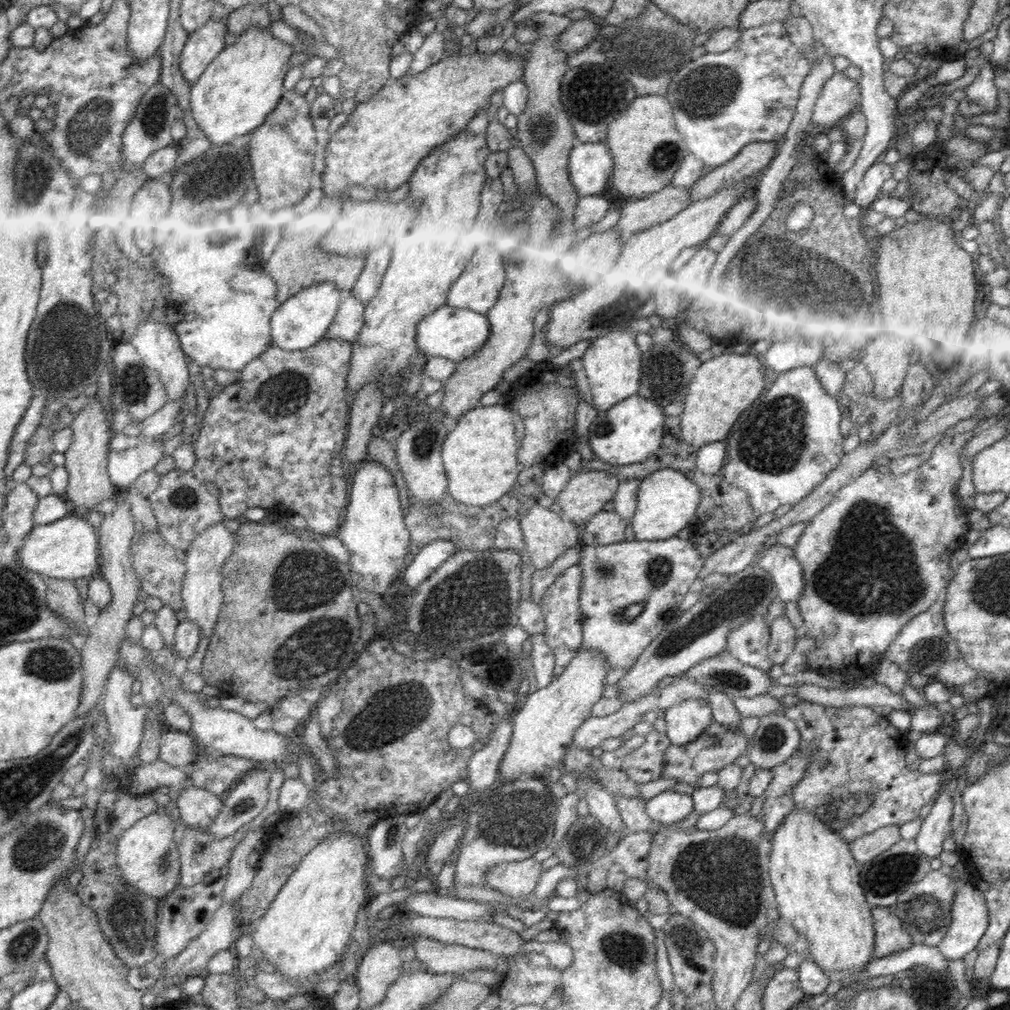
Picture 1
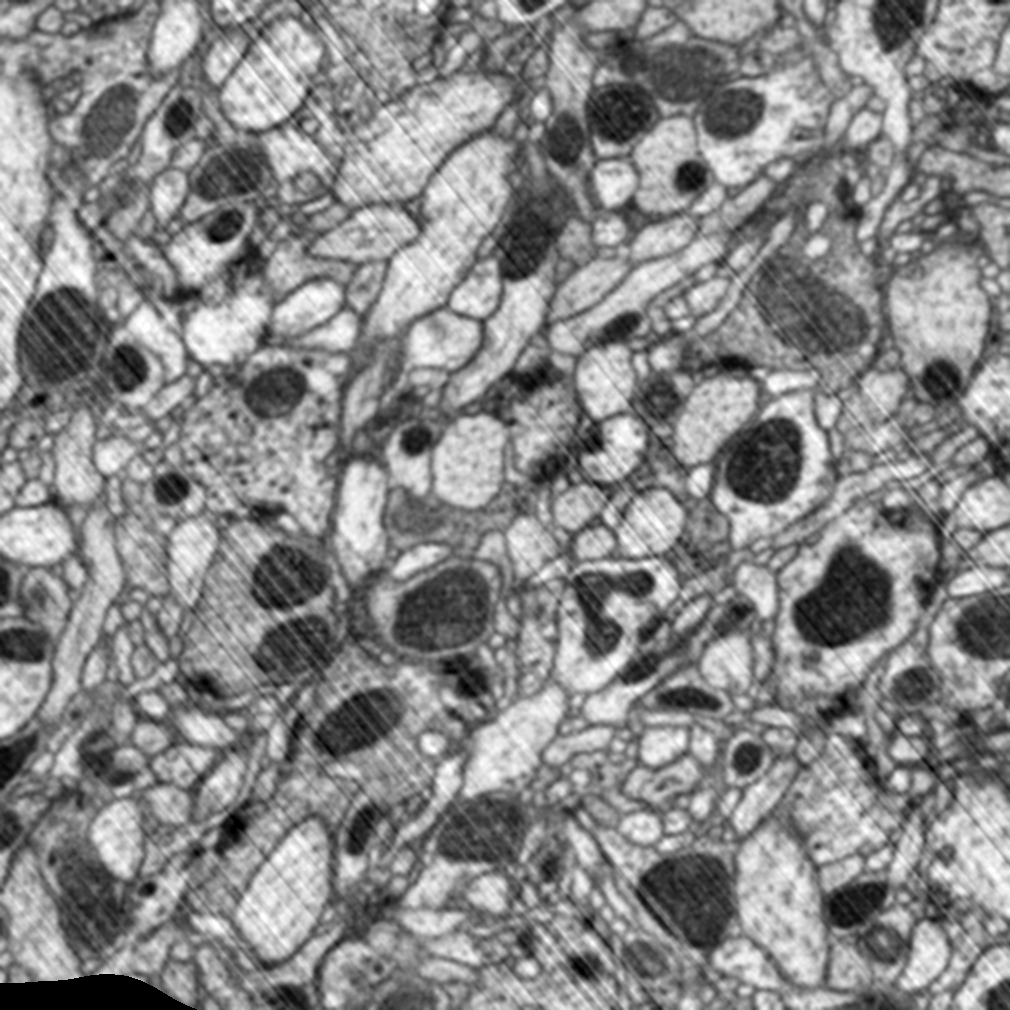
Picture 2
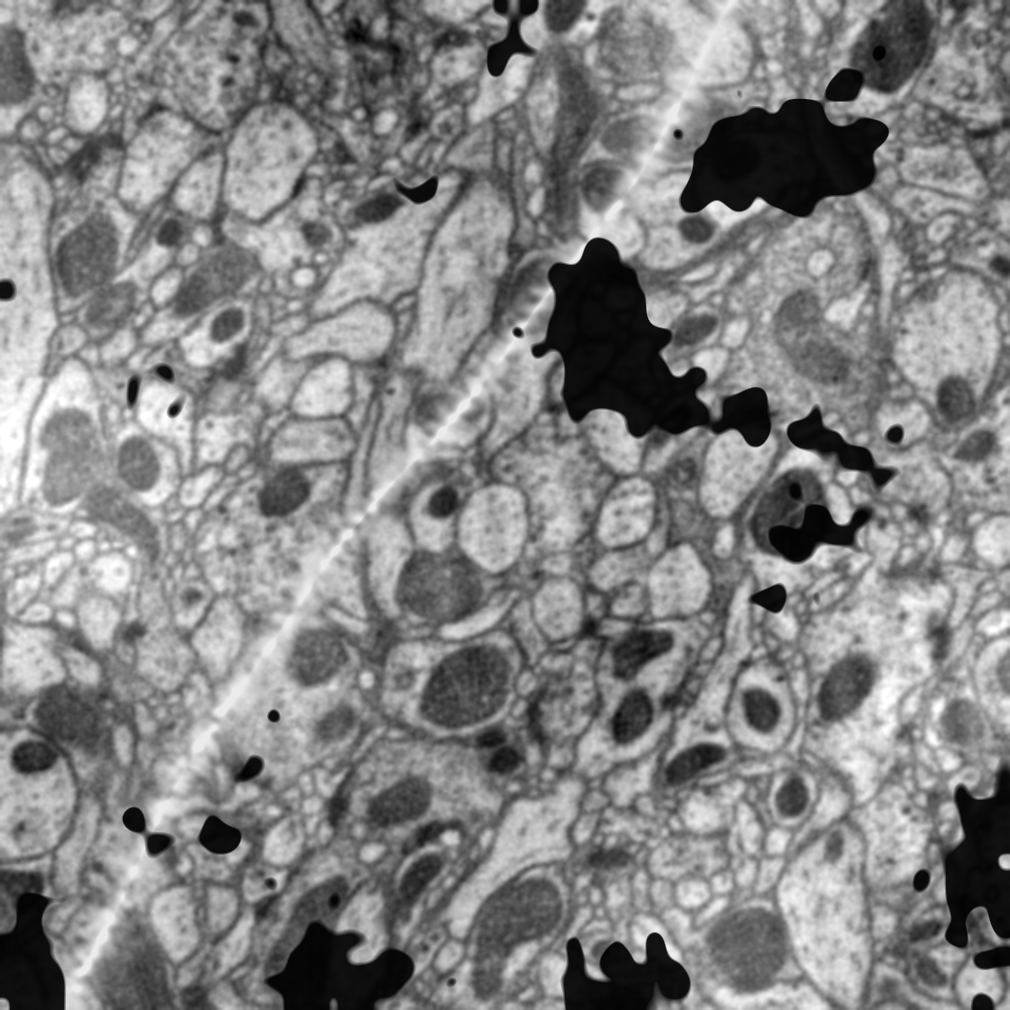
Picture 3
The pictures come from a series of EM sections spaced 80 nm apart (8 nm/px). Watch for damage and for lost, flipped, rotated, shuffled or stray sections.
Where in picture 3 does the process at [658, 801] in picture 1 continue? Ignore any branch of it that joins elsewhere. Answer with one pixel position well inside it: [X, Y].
[691, 894]

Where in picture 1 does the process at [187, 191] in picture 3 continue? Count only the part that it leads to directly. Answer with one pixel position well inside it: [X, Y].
[202, 46]

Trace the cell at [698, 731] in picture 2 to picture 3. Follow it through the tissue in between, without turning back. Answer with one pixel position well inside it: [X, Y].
[747, 827]

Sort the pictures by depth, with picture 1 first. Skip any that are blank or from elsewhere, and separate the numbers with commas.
1, 2, 3

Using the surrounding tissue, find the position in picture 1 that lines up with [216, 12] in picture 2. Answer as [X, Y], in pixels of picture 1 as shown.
[186, 17]

